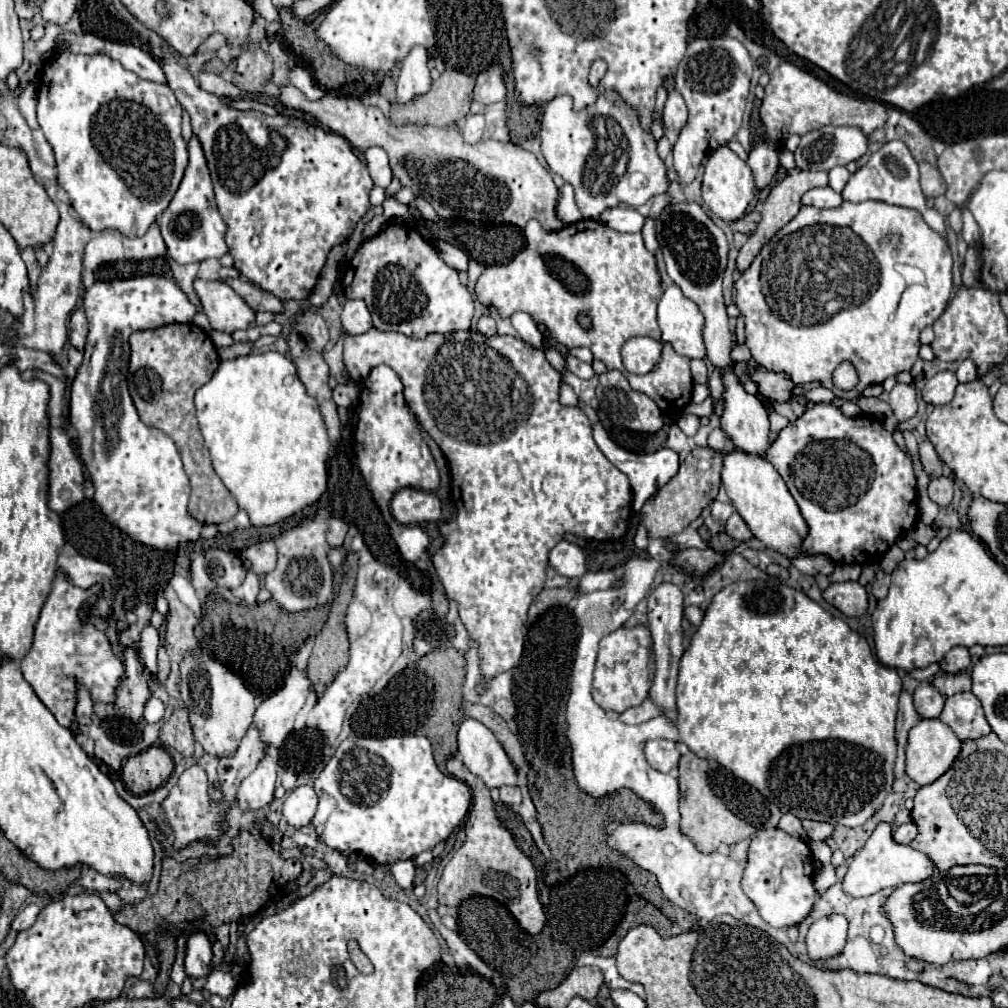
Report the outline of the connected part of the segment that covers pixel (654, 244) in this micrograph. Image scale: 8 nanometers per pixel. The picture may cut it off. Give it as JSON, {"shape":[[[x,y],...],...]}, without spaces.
{"shape":[[[648,217],[644,227],[642,227],[642,237],[644,237],[644,245],[648,251],[656,251],[658,249],[658,241],[656,241],[656,233],[654,233],[654,221]]]}

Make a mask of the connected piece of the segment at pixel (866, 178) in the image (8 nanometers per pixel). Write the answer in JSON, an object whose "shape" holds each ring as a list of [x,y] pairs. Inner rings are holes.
{"shape":[[[888,141],[888,143],[884,143],[870,157],[870,161],[864,165],[864,169],[860,169],[860,175],[852,175],[850,177],[850,183],[844,187],[842,197],[846,201],[852,201],[852,203],[874,199],[874,201],[890,203],[890,205],[916,209],[916,211],[920,211],[926,223],[934,231],[938,231],[940,235],[946,235],[946,227],[944,227],[942,215],[934,208],[926,207],[926,199],[920,193],[920,183],[918,183],[918,163],[914,161],[914,157],[910,155],[908,147],[902,141]]]}

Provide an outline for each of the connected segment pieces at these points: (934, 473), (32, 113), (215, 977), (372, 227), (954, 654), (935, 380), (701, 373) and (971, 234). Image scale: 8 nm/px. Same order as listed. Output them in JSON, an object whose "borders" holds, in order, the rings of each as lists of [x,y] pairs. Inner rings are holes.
{"borders":[[[[924,439],[924,441],[920,443],[918,453],[920,453],[920,463],[922,463],[922,467],[924,467],[924,473],[926,473],[930,479],[944,475],[944,473],[942,473],[942,461],[938,459],[938,455],[936,455],[936,451],[934,451],[934,445],[932,445],[928,439]]],[[[28,83],[28,87],[22,91],[22,95],[18,99],[18,107],[20,107],[22,115],[26,117],[28,125],[32,129],[38,129],[38,121],[36,121],[36,87],[32,83]]],[[[212,971],[206,979],[204,989],[208,989],[212,995],[220,995],[222,999],[230,997],[236,991],[236,979],[230,973],[222,973],[222,971]]],[[[374,215],[374,219],[372,219],[372,221],[368,221],[368,223],[364,225],[364,229],[362,229],[362,237],[364,237],[364,239],[374,237],[374,235],[380,231],[380,227],[382,227],[384,223],[386,223],[384,215]]],[[[966,647],[950,649],[940,661],[940,669],[944,673],[958,673],[958,671],[964,671],[968,665],[970,665],[970,653]]],[[[942,371],[942,373],[936,373],[926,383],[922,397],[924,397],[926,403],[932,403],[932,405],[946,405],[946,403],[952,401],[958,385],[960,385],[960,381],[956,379],[956,373]]],[[[702,359],[691,360],[690,369],[695,384],[708,385],[708,369]]],[[[962,209],[962,221],[964,221],[964,225],[962,225],[964,241],[968,245],[976,245],[980,233],[978,233],[978,225],[976,225],[976,221],[974,221],[974,217],[972,217],[972,213],[968,209]]]]}

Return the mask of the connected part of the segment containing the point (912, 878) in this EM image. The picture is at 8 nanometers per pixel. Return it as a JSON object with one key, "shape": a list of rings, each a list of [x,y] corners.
{"shape":[[[882,823],[870,835],[866,845],[854,855],[852,863],[848,865],[848,873],[842,879],[842,889],[850,897],[868,897],[882,889],[896,889],[898,885],[904,883],[924,881],[932,875],[932,867],[934,867],[932,861],[924,853],[912,849],[910,845],[898,845],[892,839],[891,828]]]}

